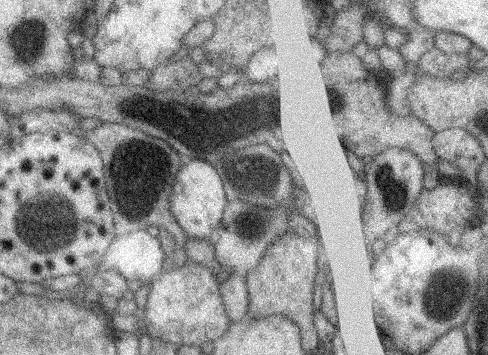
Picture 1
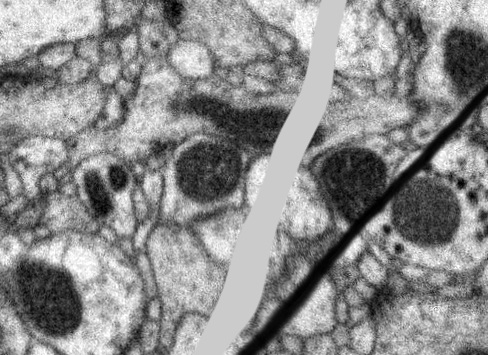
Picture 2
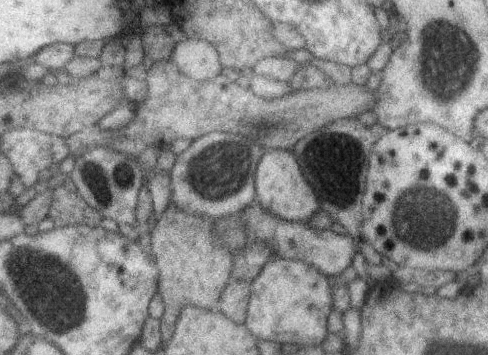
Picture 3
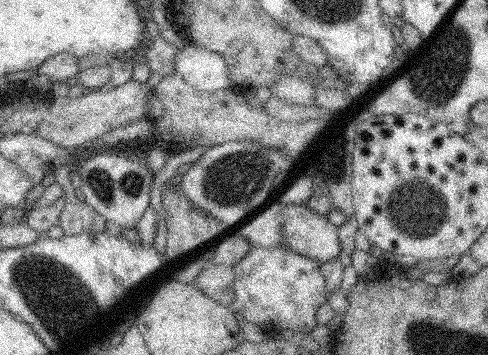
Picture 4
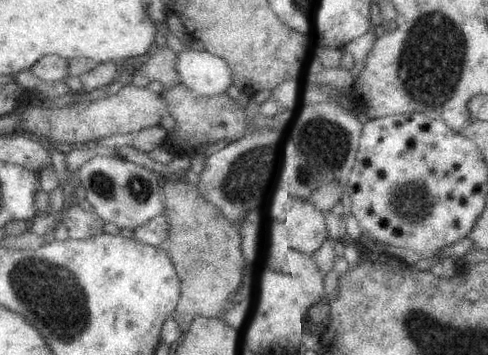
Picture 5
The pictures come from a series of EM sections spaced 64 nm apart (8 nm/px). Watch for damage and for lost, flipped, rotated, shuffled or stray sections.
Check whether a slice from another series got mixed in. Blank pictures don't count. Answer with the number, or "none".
none

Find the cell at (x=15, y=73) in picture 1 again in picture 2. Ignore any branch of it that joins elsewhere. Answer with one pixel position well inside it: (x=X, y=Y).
(x=463, y=3)

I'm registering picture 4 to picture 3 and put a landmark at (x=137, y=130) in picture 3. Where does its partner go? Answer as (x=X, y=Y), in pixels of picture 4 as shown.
(x=146, y=140)

